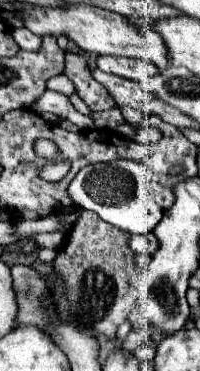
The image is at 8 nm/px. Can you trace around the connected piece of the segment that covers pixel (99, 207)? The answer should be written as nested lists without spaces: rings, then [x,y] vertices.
[[[133,160],[91,164],[79,170],[79,174],[71,180],[67,194],[75,206],[95,212],[105,222],[121,230],[127,230],[129,234],[147,234],[163,218],[163,210],[153,198],[151,178],[153,178],[153,170]]]

